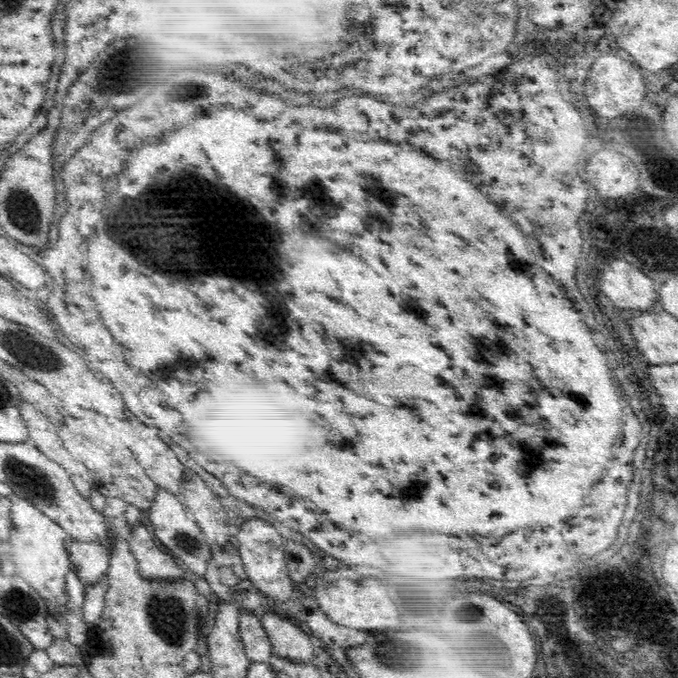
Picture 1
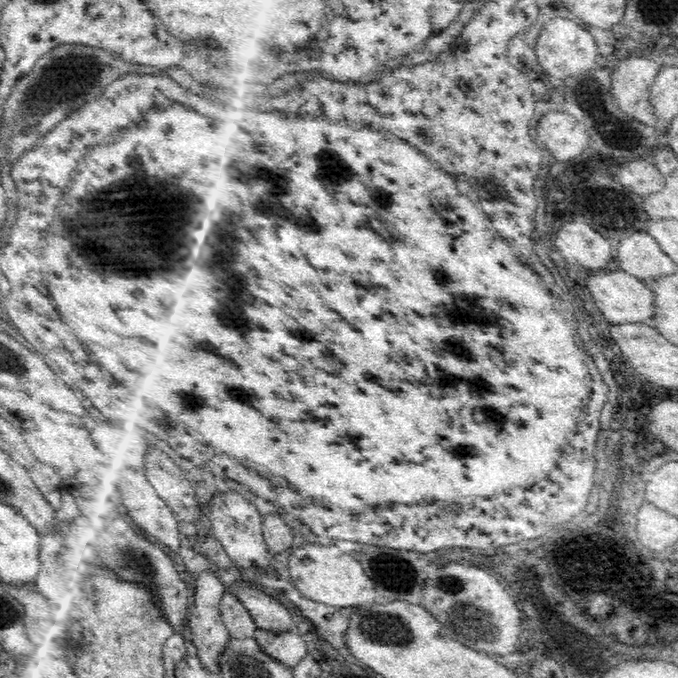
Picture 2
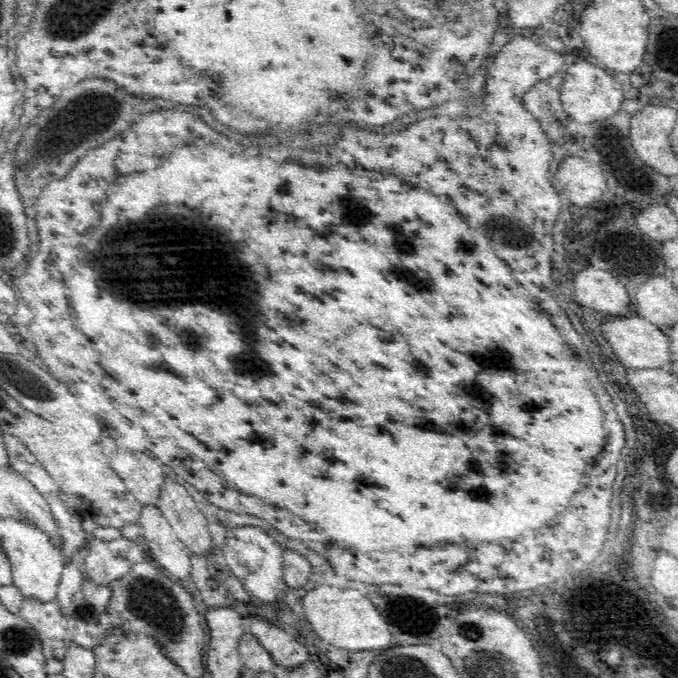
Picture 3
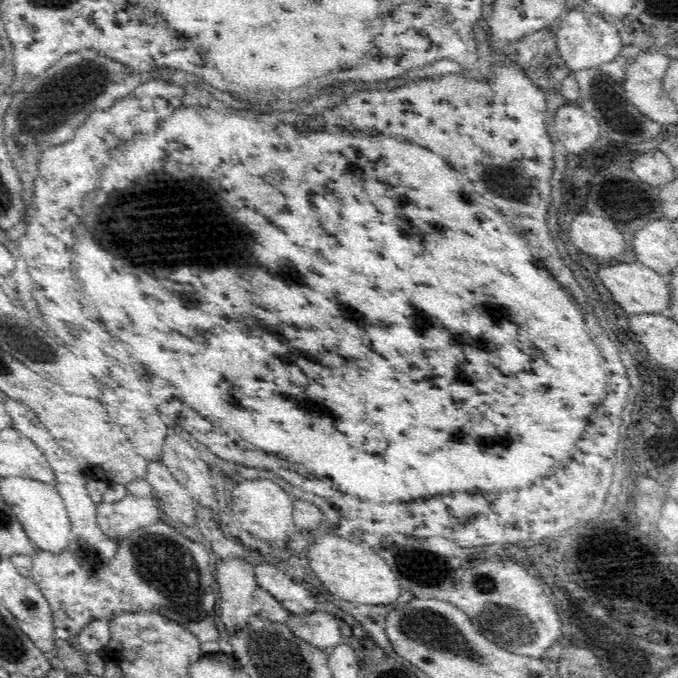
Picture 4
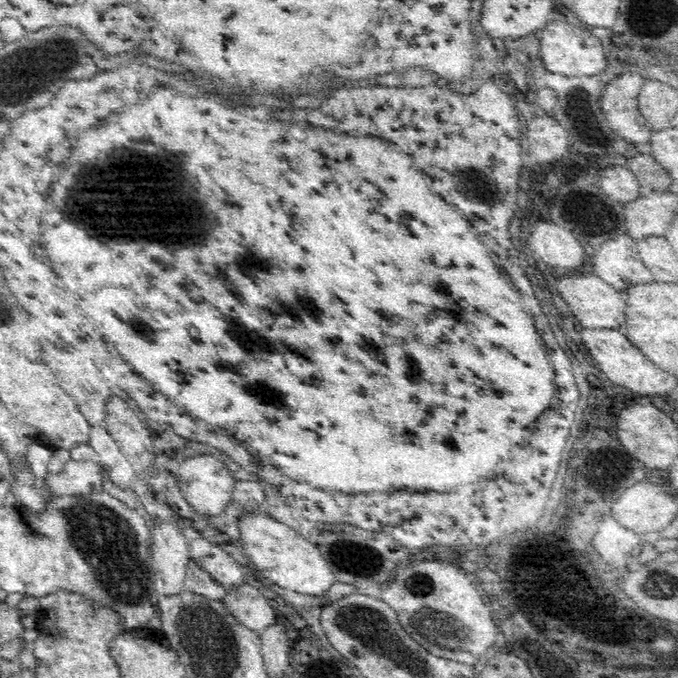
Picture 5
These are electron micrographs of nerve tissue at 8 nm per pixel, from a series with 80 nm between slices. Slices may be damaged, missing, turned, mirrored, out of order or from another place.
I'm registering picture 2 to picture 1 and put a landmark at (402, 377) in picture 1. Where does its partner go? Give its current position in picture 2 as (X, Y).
(368, 352)

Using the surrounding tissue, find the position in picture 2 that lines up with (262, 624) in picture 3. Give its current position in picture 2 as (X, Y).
(244, 581)

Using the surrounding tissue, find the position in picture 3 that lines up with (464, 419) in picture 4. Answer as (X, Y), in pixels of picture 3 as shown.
(456, 467)

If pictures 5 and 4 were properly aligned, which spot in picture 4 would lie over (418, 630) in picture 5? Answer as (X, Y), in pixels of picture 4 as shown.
(487, 629)

